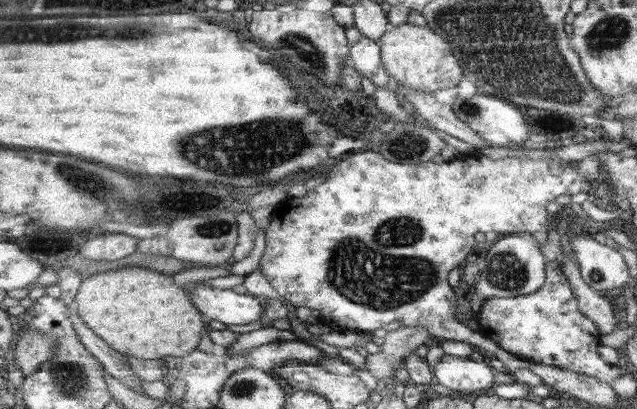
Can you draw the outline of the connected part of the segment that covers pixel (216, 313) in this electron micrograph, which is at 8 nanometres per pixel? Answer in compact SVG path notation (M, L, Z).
M207 283L189 284L190 297L193 304L201 311L205 322L217 320L223 324L251 324L261 318L264 313L263 300L247 293L237 294L232 289L211 288Z

